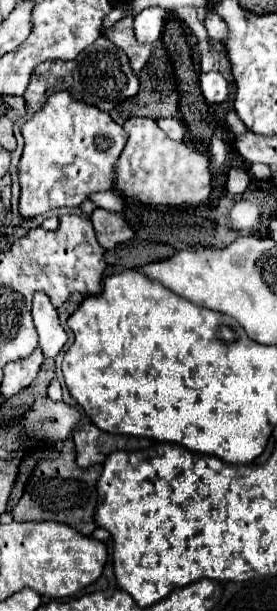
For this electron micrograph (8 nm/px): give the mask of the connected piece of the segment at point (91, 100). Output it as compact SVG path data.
M101 36L87 50L83 50L83 54L79 54L73 62L43 62L43 64L39 64L35 68L35 74L31 76L27 90L25 90L27 106L31 106L33 110L41 110L45 106L47 98L61 90L71 92L73 98L83 100L89 106L97 106L99 110L109 112L119 102L137 94L139 78L133 74L127 54L123 54L123 50L119 50L117 46L111 46L111 42L107 42L107 38Z

